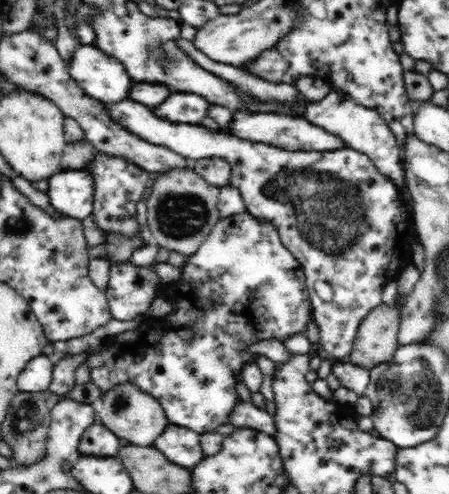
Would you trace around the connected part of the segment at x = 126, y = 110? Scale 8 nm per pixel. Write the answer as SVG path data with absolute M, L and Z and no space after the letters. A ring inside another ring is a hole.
M194 93L172 94L155 109L132 99L106 103L108 115L117 124L152 144L167 146L184 158L196 160L223 158L231 166L229 184L240 191L245 208L256 218L271 223L279 232L281 243L296 257L306 274L308 290L314 290L318 282L328 284L333 290L330 300L322 300L318 294L310 294L314 318L319 328L319 342L336 363L348 363L348 354L356 338L359 324L373 308L381 304L381 294L388 282L412 262L412 241L419 238L413 215L402 199L401 191L393 180L380 174L369 156L344 147L332 151L286 151L268 143L256 143L240 139L231 132L209 130L199 122L208 112L209 102Z

